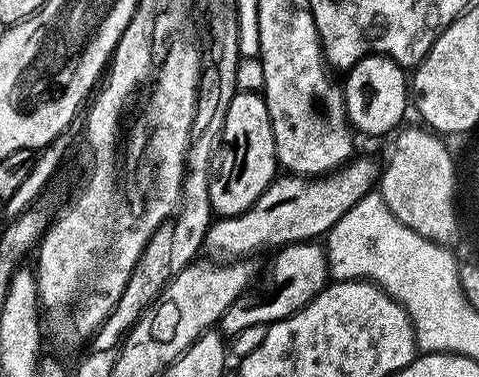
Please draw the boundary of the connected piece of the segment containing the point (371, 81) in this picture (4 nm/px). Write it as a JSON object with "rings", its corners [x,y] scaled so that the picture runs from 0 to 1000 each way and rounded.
{"rings":[[[783,146],[760,154],[743,180],[729,186],[724,204],[731,207],[722,215],[722,236],[718,233],[718,265],[731,329],[749,355],[820,355],[841,329],[837,321],[848,310],[848,276],[858,276],[860,268],[860,225],[852,212],[850,186],[814,151]]]}

